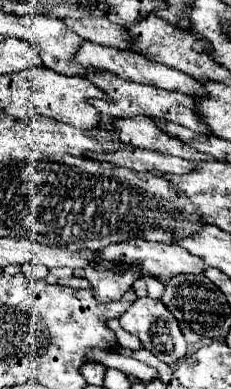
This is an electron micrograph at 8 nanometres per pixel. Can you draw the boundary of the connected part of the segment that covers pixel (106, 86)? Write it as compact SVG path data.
M88 68L86 70L86 78L92 80L94 84L100 82L100 88L108 96L108 98L102 98L102 100L90 100L90 104L96 106L96 110L102 112L102 114L108 114L108 116L114 116L114 118L130 118L130 116L138 116L138 114L156 116L156 118L162 118L162 120L186 126L186 128L190 128L194 132L210 134L210 130L206 128L206 124L202 124L198 120L196 110L194 110L194 100L188 94L168 92L168 90L162 90L162 88L156 88L156 86L150 86L150 84L136 84L136 82L120 78L114 72L98 70L98 68Z

